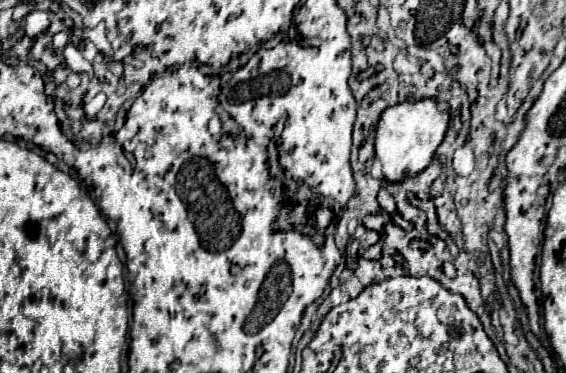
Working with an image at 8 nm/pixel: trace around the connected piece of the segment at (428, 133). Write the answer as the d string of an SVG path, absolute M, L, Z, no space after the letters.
M421 99L415 103L399 103L383 111L375 131L375 157L381 161L383 181L401 183L403 179L415 177L429 167L437 147L441 145L449 127L449 113L439 111L435 99Z

